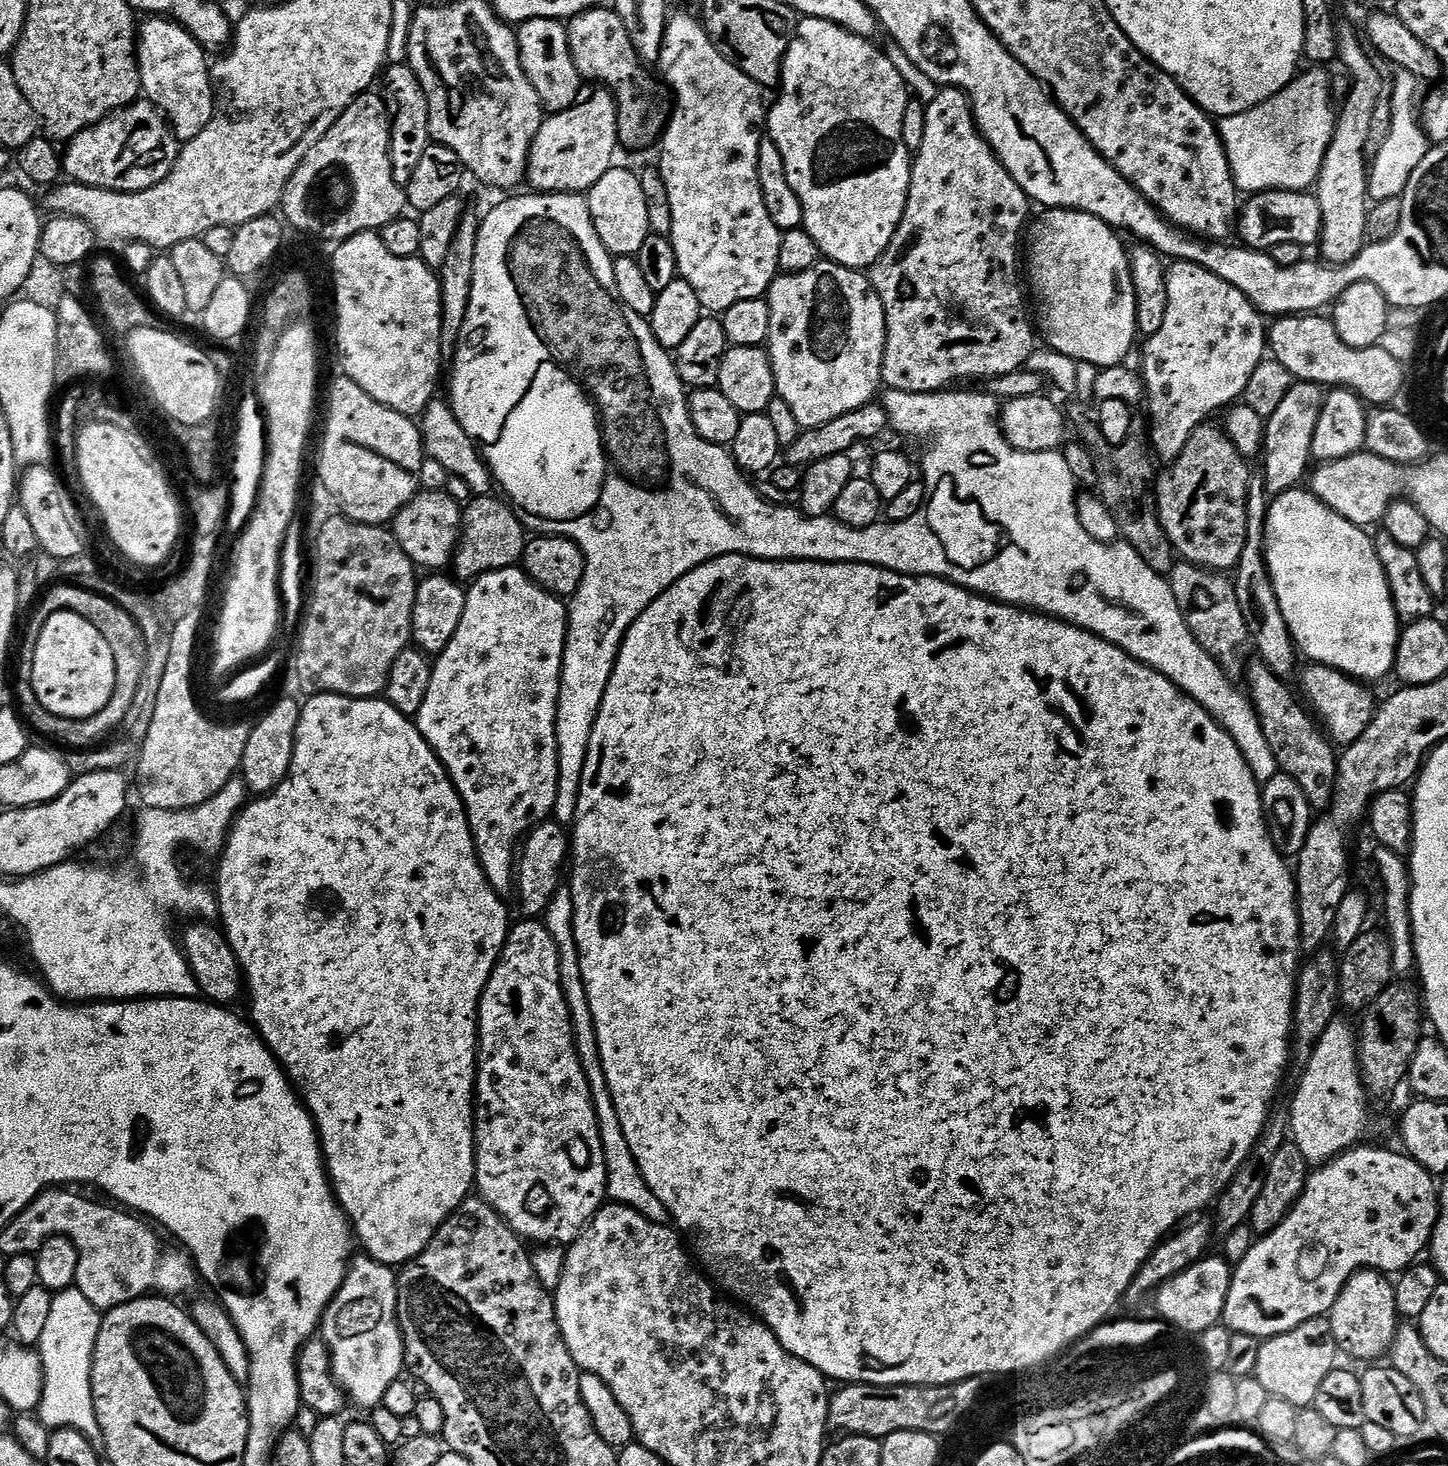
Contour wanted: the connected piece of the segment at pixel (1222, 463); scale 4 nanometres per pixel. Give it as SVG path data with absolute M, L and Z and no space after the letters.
M1205 422L1194 429L1178 458L1165 468L1156 488L1154 484L1154 511L1175 555L1221 574L1235 569L1246 546L1249 461L1232 445L1223 427Z

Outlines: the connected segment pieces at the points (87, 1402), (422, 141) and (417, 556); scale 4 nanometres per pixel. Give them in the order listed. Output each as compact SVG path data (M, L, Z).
M79 1287L55 1293L50 1319L38 1345L40 1365L44 1368L44 1393L38 1417L48 1430L72 1428L80 1431L95 1446L104 1443L92 1397L92 1355L98 1342L101 1319L100 1309L86 1299Z
M396 62L392 66L393 68L389 67L382 76L382 80L385 80L382 95L385 104L388 105L388 111L391 113L390 166L394 174L394 182L407 186L410 182L410 174L414 174L414 166L418 166L419 159L422 158L422 154L430 143L428 103L426 102L426 94L422 90L412 67L407 62Z
M423 490L416 493L416 496L407 506L400 509L396 519L390 525L390 531L395 536L398 546L411 558L412 563L420 570L444 570L449 567L453 559L456 546L460 543L460 533L462 531L462 506L454 498L450 498L448 493L425 492Z

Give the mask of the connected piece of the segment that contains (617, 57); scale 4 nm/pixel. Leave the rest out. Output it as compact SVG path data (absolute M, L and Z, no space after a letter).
M597 6L572 17L567 21L566 27L570 54L574 58L574 66L580 71L581 77L593 76L594 79L601 80L604 83L601 85L612 94L616 105L620 144L628 148L648 148L653 143L653 147L662 136L662 116L660 120L660 112L656 109L656 84L648 77L649 69L637 54L634 44L627 34L626 26L623 25L622 18L611 7Z

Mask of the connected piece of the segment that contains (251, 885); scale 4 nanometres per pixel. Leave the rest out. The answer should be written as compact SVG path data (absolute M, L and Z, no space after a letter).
M324 692L324 693L323 693L323 694L321 694L321 696L309 696L309 697L307 697L307 699L305 699L305 700L304 700L304 701L303 701L303 704L302 704L302 707L301 707L301 710L300 710L300 712L301 712L301 718L300 718L300 721L299 721L299 722L298 722L298 726L297 726L297 730L296 730L296 745L295 745L295 746L294 746L294 748L293 748L293 760L292 760L292 765L290 765L290 766L289 766L289 772L288 772L288 776L287 776L287 777L285 777L285 779L284 779L284 781L282 781L282 782L281 782L281 784L280 784L280 785L278 785L278 787L277 787L277 788L276 788L276 789L275 789L275 790L274 790L274 791L273 791L273 792L271 792L271 793L269 793L269 794L268 794L268 795L265 795L265 796L261 796L261 797L259 797L259 798L256 798L256 799L253 799L253 800L252 800L252 801L251 801L251 802L248 802L248 803L245 803L245 805L244 805L244 807L243 807L243 808L241 808L241 810L240 810L240 815L239 815L239 816L237 816L237 817L236 817L236 822L235 822L235 824L233 824L233 826L232 826L232 830L231 830L231 832L229 832L229 833L228 833L228 839L227 839L227 841L226 841L226 843L225 843L225 845L224 845L224 847L223 847L223 849L222 849L222 851L221 851L221 852L220 852L220 853L219 853L219 856L218 856L218 859L220 859L220 869L218 869L218 870L217 870L217 872L216 872L216 884L215 884L215 883L214 883L214 891L215 891L215 893L216 893L216 895L217 895L217 897L218 897L218 916L219 916L219 919L221 919L221 918L222 918L222 919L224 919L224 924L223 924L223 923L222 923L222 931L223 931L223 933L224 933L224 935L225 935L225 936L227 936L227 938L228 938L228 941L229 941L229 942L230 942L230 946L231 946L231 947L232 947L232 949L233 949L233 950L234 950L234 954L235 954L235 955L236 955L236 957L237 957L237 958L238 958L238 962L239 962L239 963L240 963L240 971L241 971L241 973L242 973L242 975L243 975L243 977L244 977L244 979L245 979L245 981L246 981L246 996L249 996L249 998L250 998L250 999L252 999L252 1016L251 1016L251 1015L250 1015L250 1020L251 1020L251 1023L252 1023L252 1024L253 1024L253 1025L254 1025L254 1027L255 1027L255 1029L256 1029L256 1031L257 1031L257 1032L259 1032L259 1033L260 1033L260 1039L261 1039L261 1040L263 1040L263 1041L264 1041L264 1043L265 1043L265 1044L267 1044L267 1046L268 1046L268 1049L270 1049L270 1051L271 1051L271 1052L272 1052L272 1055L273 1055L273 1056L275 1056L275 1057L276 1057L276 1059L277 1059L277 1060L279 1060L279 1062L280 1062L280 1067L281 1067L281 1068L283 1068L283 1069L284 1069L284 1071L285 1071L285 1073L287 1073L287 1075L288 1075L288 1076L289 1076L289 1077L291 1077L291 1079L292 1079L292 1080L293 1080L293 1081L294 1081L294 1084L295 1084L295 1087L296 1087L296 1088L297 1088L297 1089L298 1089L298 1092L299 1092L299 1095L300 1095L300 1096L301 1096L301 1097L302 1097L302 1099L303 1099L303 1101L304 1101L304 1103L305 1103L305 1105L306 1105L306 1107L307 1107L307 1109L308 1109L308 1111L309 1111L309 1112L311 1112L311 1114L312 1114L312 1118L313 1118L313 1120L315 1120L315 1121L316 1121L316 1131L317 1131L317 1132L319 1132L319 1133L320 1133L320 1146L321 1146L321 1148L323 1148L323 1149L324 1149L324 1163L325 1163L325 1165L326 1165L326 1167L327 1167L327 1170L328 1170L328 1175L329 1175L329 1177L330 1177L330 1183L331 1183L331 1186L332 1186L332 1191L333 1191L333 1192L335 1192L335 1194L336 1194L336 1201L338 1201L338 1203L339 1203L339 1204L340 1204L340 1206L341 1206L341 1208L343 1208L343 1209L344 1209L344 1215L345 1215L345 1216L347 1216L347 1218L348 1218L348 1223L349 1223L349 1224L351 1224L351 1226L352 1226L352 1231L353 1231L353 1233L354 1233L354 1236L355 1236L355 1239L356 1239L356 1240L357 1240L357 1241L358 1241L358 1244L359 1244L359 1247L360 1247L360 1244L361 1244L361 1246L362 1246L362 1247L364 1247L364 1248L361 1248L361 1249L363 1249L363 1251L364 1251L364 1252L365 1252L365 1253L367 1253L367 1255L369 1255L369 1256L371 1256L371 1257L372 1257L372 1259L374 1259L374 1260L376 1260L376 1261L377 1261L377 1262L378 1262L378 1263L380 1263L380 1264L387 1264L387 1265L389 1265L389 1266L403 1266L403 1265L405 1265L405 1264L407 1264L407 1263L408 1263L408 1261L409 1261L409 1260L415 1260L415 1259L416 1259L416 1256L417 1256L417 1255L418 1255L418 1254L422 1254L422 1250L426 1250L426 1246L427 1246L427 1245L428 1245L428 1244L429 1244L429 1242L431 1242L431 1240L432 1240L432 1239L433 1239L433 1238L434 1238L434 1234L435 1234L435 1233L436 1233L436 1232L437 1232L437 1231L438 1231L438 1230L439 1230L439 1228L441 1228L441 1227L442 1227L442 1225L443 1225L443 1224L444 1224L444 1223L445 1223L445 1222L447 1222L447 1220L448 1220L448 1219L450 1219L450 1218L451 1218L451 1217L452 1217L452 1213L453 1213L453 1212L455 1212L455 1211L456 1211L456 1209L457 1209L457 1208L459 1208L459 1207L460 1207L460 1205L461 1205L461 1204L463 1204L463 1203L464 1203L464 1201L465 1201L465 1200L467 1200L467 1199L469 1199L469 1196L470 1196L470 1193L471 1193L471 1192L468 1192L468 1191L470 1191L470 1190L471 1190L471 1191L473 1191L473 1188L474 1188L474 1185L475 1185L475 1183L476 1183L476 1130L475 1130L475 1127L474 1127L474 1097L475 1097L475 1095L476 1095L476 1061L477 1061L477 1059L478 1059L478 1021L479 1021L479 1019L480 1019L480 999L481 999L481 998L482 998L482 994L483 994L483 993L484 993L484 988L485 988L485 987L486 987L486 985L488 985L488 980L489 980L489 978L491 978L491 976L492 976L492 972L493 972L493 971L494 971L494 969L496 969L496 963L497 963L497 962L499 962L499 960L500 960L500 954L501 954L501 952L503 952L503 950L504 950L504 944L505 944L505 943L506 943L506 942L507 942L507 940L508 940L508 934L509 934L509 931L510 931L510 919L509 919L509 920L508 920L508 912L507 912L507 910L506 910L506 909L504 909L504 904L503 904L503 902L502 902L502 901L500 901L500 900L503 900L503 899L501 899L501 897L500 897L500 896L499 896L499 895L498 895L498 893L496 893L496 892L495 892L495 891L494 891L494 889L493 889L493 888L492 888L492 887L491 887L491 886L489 886L489 884L488 884L488 880L487 880L487 878L486 878L486 877L484 877L484 871L483 871L483 870L482 870L482 866L481 866L481 865L480 865L480 857L479 857L479 856L477 856L477 854L476 854L476 844L475 844L475 843L474 843L474 842L473 842L473 840L472 840L472 831L471 831L471 830L470 830L470 826L469 826L469 825L468 825L468 813L467 813L467 812L465 812L465 811L464 811L464 804L463 804L463 803L462 803L462 801L461 801L461 800L460 800L460 795L458 795L458 793L456 793L456 788L455 788L455 786L453 786L453 785L452 785L452 779L450 779L450 778L449 778L449 777L448 777L448 771L447 771L447 770L446 770L446 769L445 769L445 768L444 768L444 765L443 765L443 764L441 764L441 763L440 763L440 759L438 759L438 758L437 758L437 756L436 756L436 754L435 754L435 752L433 752L433 750L432 750L432 747L430 747L430 745L428 745L428 744L427 744L427 742L425 742L425 741L424 741L424 735L422 735L422 733L420 733L420 729L419 729L419 728L417 728L417 727L416 727L416 725L415 725L415 723L413 723L413 721L412 721L412 720L411 720L411 719L409 719L409 717L406 717L406 716L404 716L404 715L402 715L402 714L401 714L401 713L400 713L400 712L399 712L399 711L398 711L398 709L396 709L396 708L395 708L395 706L393 706L393 705L392 705L392 704L390 704L390 703L388 703L388 701L387 701L387 700L386 700L386 699L384 699L384 698L369 698L369 699L367 699L367 700L356 700L356 699L354 699L354 697L352 697L352 696L336 696L336 695L334 695L334 693L333 693L333 692Z

